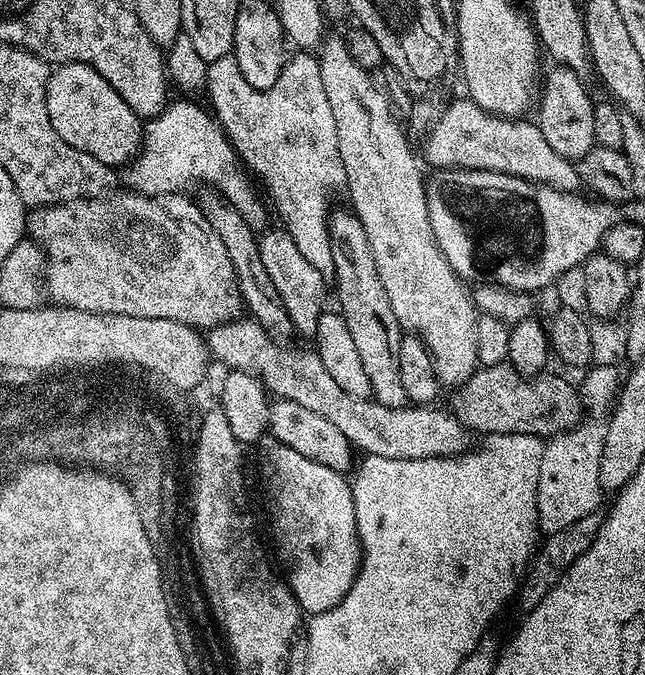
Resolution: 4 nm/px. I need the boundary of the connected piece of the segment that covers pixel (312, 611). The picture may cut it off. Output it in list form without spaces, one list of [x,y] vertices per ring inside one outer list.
[[[269,439],[267,443],[268,445],[264,448],[264,476],[268,479],[268,496],[272,499],[272,536],[276,539],[276,552],[280,555],[281,562],[288,567],[286,583],[292,589],[294,598],[300,604],[301,610],[309,617],[314,617],[326,610],[330,610],[334,606],[338,606],[342,602],[342,598],[348,596],[350,586],[356,581],[356,571],[360,568],[362,553],[360,550],[360,535],[356,529],[356,498],[354,488],[345,473],[330,470],[330,466],[322,466],[310,458],[302,458],[302,454],[298,454],[298,450],[290,450],[285,444],[278,443],[277,440]]]

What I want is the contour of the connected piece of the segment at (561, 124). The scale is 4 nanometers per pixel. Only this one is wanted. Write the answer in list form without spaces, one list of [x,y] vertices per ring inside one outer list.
[[[563,66],[553,67],[553,72],[542,84],[542,99],[538,123],[542,130],[542,138],[546,138],[554,149],[554,154],[562,154],[562,158],[578,162],[590,150],[597,147],[594,134],[594,112],[596,104],[588,97],[588,88],[583,84],[581,73]]]

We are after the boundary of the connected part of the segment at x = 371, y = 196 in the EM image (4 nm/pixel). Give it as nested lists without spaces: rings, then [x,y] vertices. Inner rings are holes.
[[[325,39],[318,52],[318,61],[322,87],[326,90],[326,98],[334,114],[334,126],[338,126],[338,150],[342,154],[342,166],[346,170],[344,183],[346,193],[352,199],[350,208],[362,222],[366,238],[370,238],[370,250],[374,254],[374,263],[378,265],[378,278],[382,278],[382,286],[386,286],[394,318],[398,318],[405,333],[416,336],[428,347],[441,385],[463,386],[480,364],[476,325],[478,309],[472,300],[472,292],[464,289],[467,288],[465,281],[454,274],[450,262],[444,257],[434,238],[434,230],[430,230],[430,214],[424,189],[426,180],[423,175],[420,177],[421,165],[417,155],[415,158],[408,146],[409,137],[398,117],[390,114],[390,106],[380,93],[369,69],[358,66],[358,62],[350,58],[343,39]]]

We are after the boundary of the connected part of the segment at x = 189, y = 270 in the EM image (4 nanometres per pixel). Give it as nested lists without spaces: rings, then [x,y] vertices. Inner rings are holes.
[[[123,190],[117,196],[107,198],[81,198],[65,200],[63,204],[54,204],[47,208],[29,211],[26,216],[27,235],[44,252],[46,261],[46,292],[53,296],[57,305],[65,308],[77,308],[87,312],[102,312],[109,316],[133,316],[134,318],[166,318],[190,324],[197,330],[211,330],[220,324],[228,324],[237,319],[242,312],[240,283],[236,281],[236,271],[230,262],[230,254],[226,254],[226,246],[222,246],[222,238],[210,226],[204,217],[201,205],[187,200],[184,194],[165,194],[163,196],[146,196],[135,190]]]

